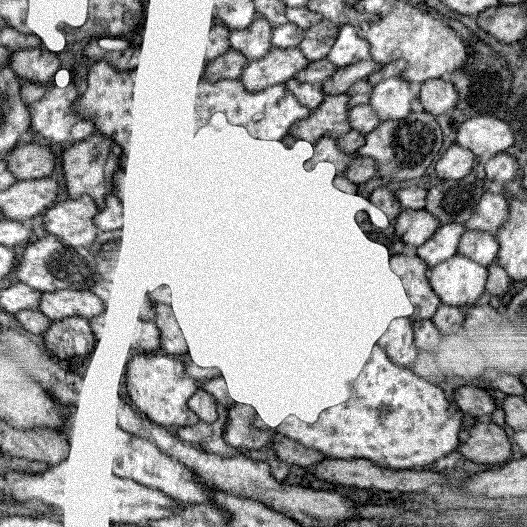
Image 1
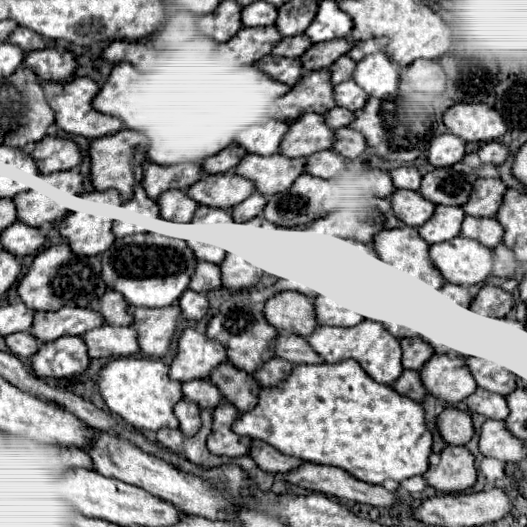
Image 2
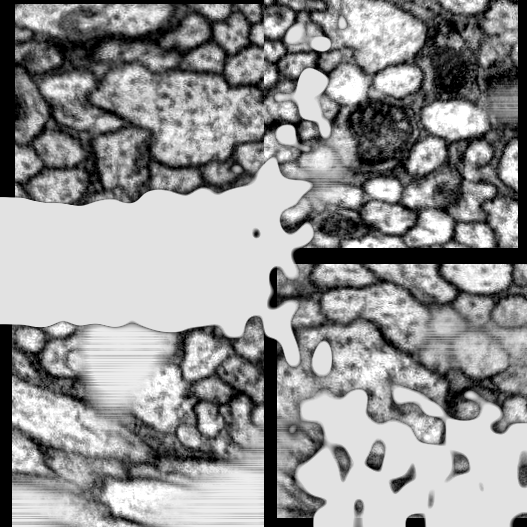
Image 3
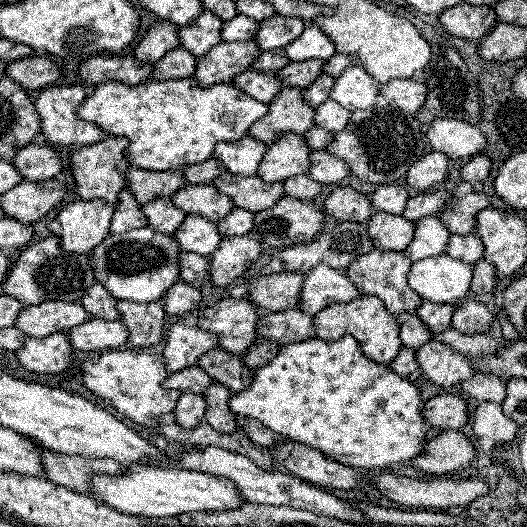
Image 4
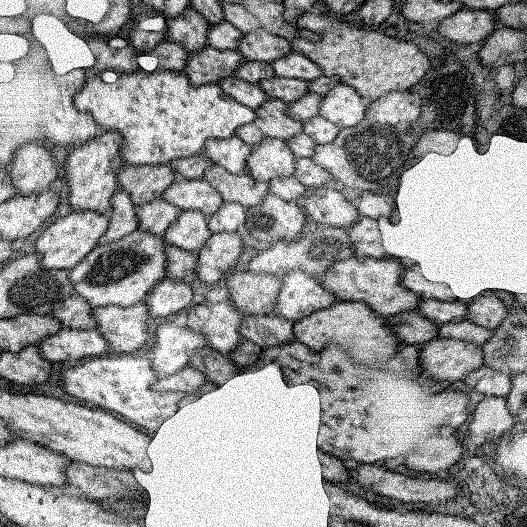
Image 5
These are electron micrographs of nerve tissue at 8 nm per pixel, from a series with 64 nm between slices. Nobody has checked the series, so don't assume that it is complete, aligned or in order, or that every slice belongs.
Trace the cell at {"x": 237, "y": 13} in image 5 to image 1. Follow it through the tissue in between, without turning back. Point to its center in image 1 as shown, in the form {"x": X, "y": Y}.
{"x": 301, "y": 18}

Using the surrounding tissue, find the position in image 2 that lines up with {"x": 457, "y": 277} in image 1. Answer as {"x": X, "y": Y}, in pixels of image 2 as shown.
{"x": 468, "y": 259}

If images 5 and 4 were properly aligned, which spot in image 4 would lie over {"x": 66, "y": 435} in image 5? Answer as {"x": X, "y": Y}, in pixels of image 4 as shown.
{"x": 63, "y": 428}

